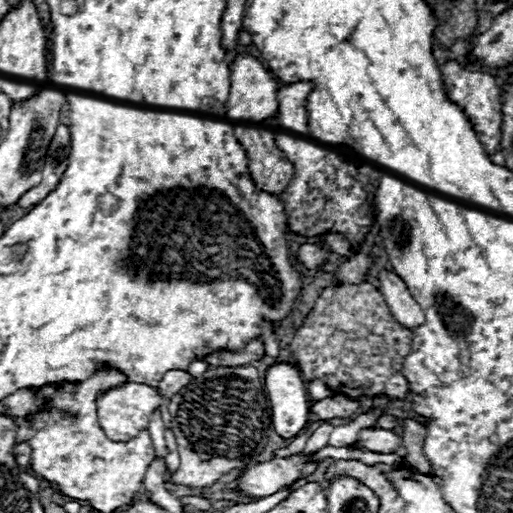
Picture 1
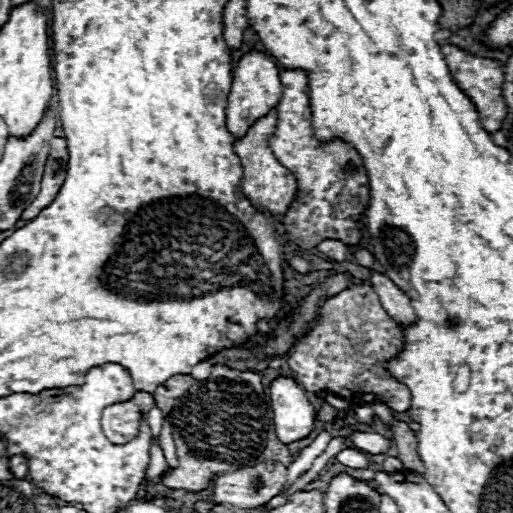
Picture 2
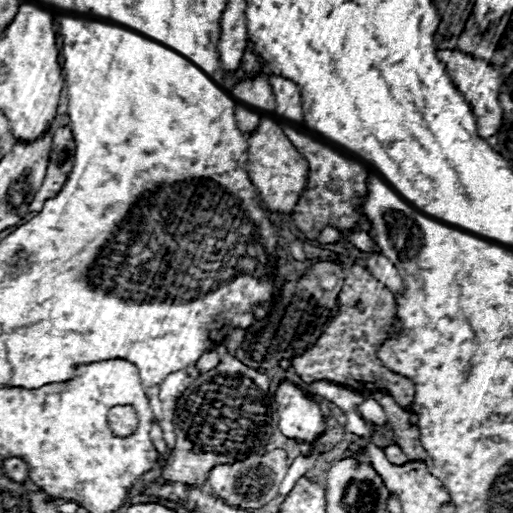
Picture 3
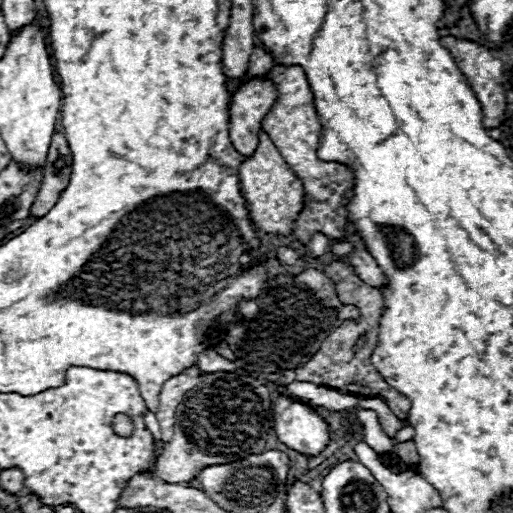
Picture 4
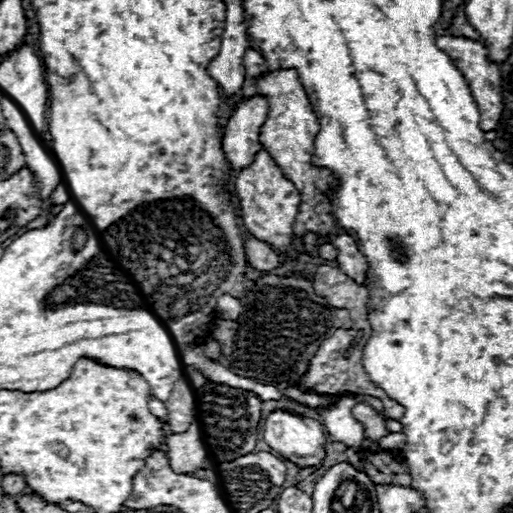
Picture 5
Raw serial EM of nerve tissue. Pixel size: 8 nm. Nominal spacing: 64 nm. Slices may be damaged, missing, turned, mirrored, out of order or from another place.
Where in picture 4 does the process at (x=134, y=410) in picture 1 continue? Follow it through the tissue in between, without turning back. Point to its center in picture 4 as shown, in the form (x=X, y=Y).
(x=123, y=426)

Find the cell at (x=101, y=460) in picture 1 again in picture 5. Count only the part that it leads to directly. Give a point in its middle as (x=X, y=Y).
(x=101, y=413)

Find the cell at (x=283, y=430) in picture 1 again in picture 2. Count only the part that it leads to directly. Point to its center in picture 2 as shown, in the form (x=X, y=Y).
(x=293, y=415)

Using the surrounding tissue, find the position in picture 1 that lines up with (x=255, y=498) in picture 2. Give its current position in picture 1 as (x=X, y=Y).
(x=256, y=494)

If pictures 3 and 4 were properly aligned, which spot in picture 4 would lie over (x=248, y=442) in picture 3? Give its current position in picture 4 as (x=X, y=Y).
(x=246, y=447)

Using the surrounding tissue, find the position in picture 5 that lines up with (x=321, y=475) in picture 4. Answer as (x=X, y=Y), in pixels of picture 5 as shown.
(x=311, y=481)

